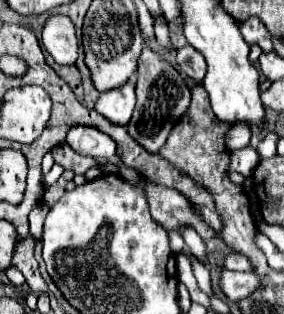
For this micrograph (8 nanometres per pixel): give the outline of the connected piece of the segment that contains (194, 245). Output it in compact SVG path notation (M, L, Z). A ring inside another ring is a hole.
M188 228L188 230L182 230L182 238L184 238L184 242L186 242L188 254L192 254L196 260L200 260L202 264L208 266L208 252L206 252L206 246L204 246L204 242L200 240L200 236L198 236L192 228Z

